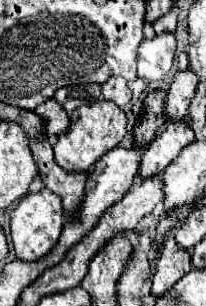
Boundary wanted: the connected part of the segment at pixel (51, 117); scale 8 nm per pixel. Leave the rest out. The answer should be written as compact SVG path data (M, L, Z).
M54 98L46 100L44 104L40 104L34 112L44 120L44 134L48 138L54 136L54 134L58 134L58 132L64 132L70 126L68 114L60 108L60 104L56 104Z

